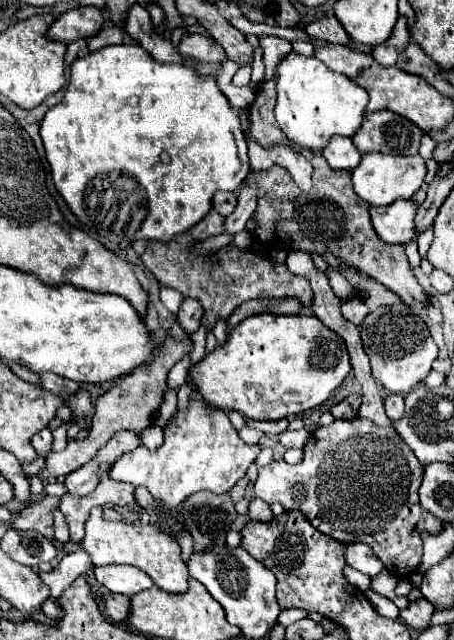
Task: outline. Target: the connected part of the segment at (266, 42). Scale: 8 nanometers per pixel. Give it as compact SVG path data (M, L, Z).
M260 36L260 46L264 50L264 66L266 66L264 82L266 82L274 78L274 68L278 66L278 60L282 60L292 50L292 46L288 40L276 36Z

